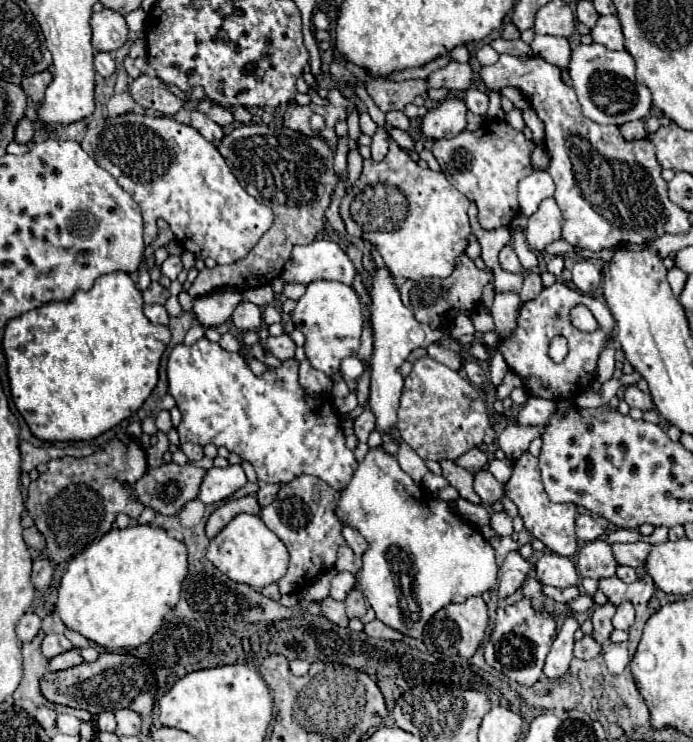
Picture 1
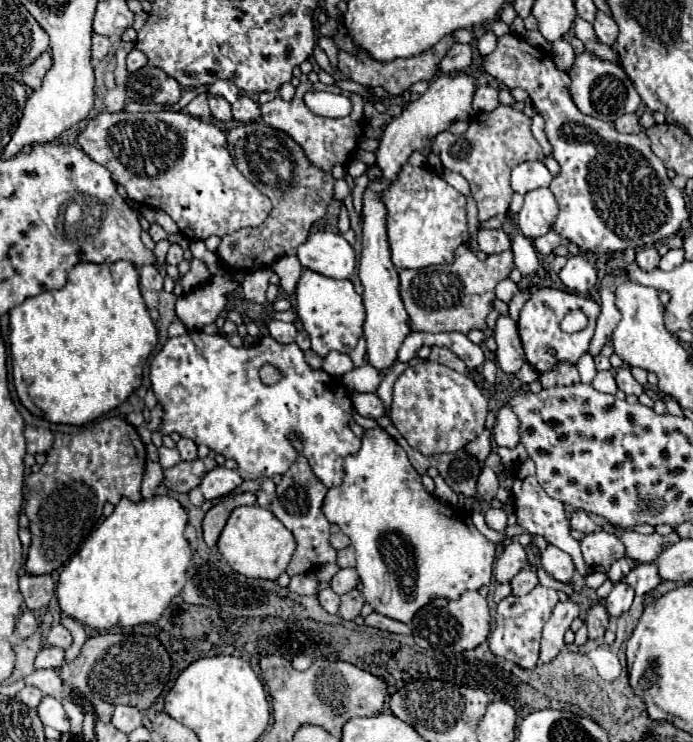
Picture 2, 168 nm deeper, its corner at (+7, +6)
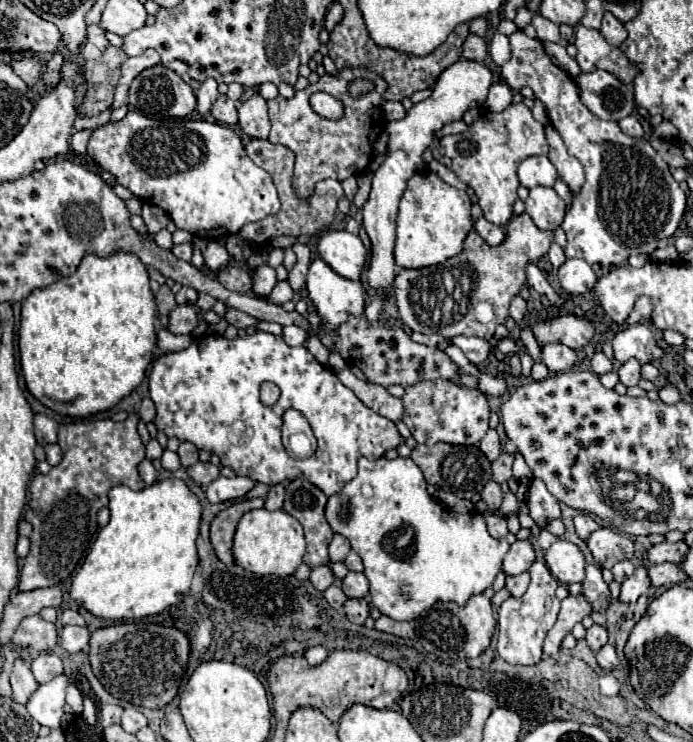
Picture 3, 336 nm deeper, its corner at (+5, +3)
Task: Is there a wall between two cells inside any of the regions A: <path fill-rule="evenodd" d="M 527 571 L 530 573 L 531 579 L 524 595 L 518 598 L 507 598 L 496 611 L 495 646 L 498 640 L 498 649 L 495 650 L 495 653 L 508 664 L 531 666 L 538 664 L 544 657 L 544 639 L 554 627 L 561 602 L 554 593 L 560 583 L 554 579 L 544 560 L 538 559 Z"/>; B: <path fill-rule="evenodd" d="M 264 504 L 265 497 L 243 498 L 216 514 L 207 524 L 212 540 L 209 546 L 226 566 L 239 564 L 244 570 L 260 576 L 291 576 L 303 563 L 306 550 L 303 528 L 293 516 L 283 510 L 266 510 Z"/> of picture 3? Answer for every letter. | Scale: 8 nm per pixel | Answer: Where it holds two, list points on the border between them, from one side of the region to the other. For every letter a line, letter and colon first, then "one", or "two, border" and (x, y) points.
A: one
B: two, border (262, 507), (250, 509), (236, 524), (231, 546), (231, 556), (235, 562)

